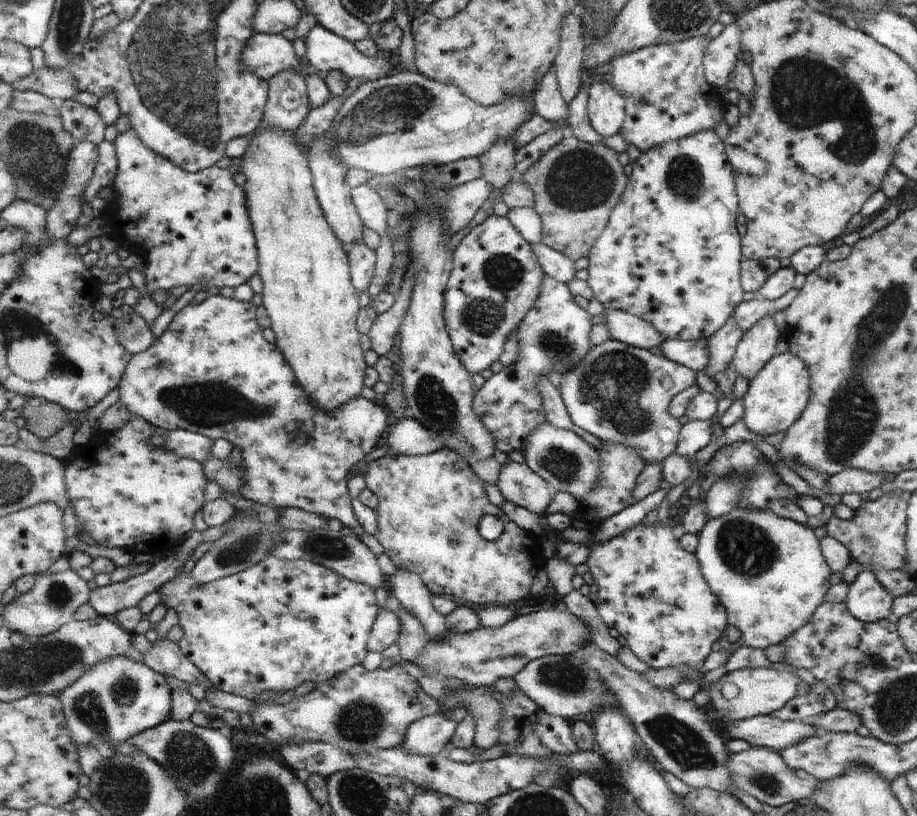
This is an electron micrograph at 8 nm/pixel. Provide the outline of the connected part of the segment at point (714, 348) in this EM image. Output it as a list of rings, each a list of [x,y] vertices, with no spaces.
[[[730,317],[719,331],[706,340],[708,359],[702,372],[709,378],[717,372],[727,370],[732,364],[732,356],[738,340],[741,338],[742,330],[739,330]]]

